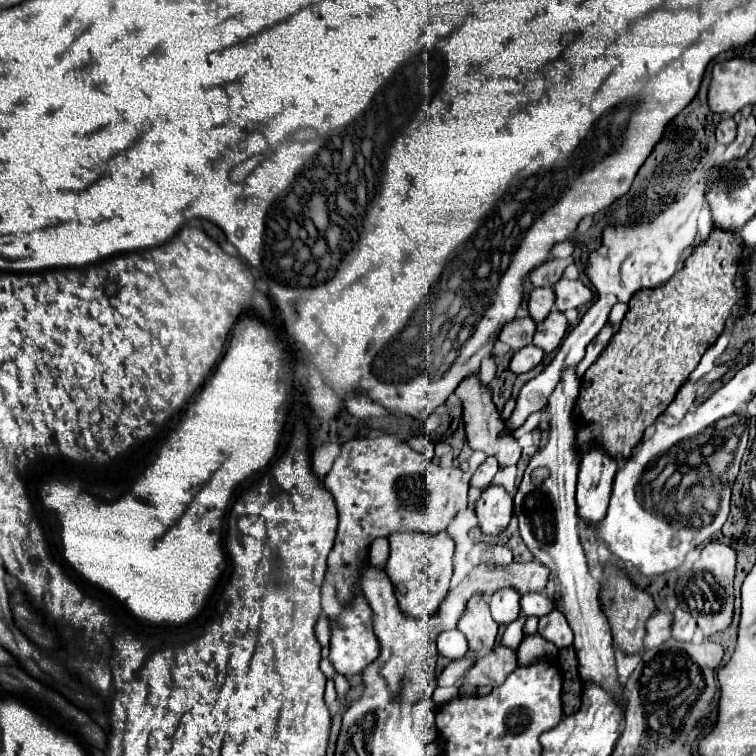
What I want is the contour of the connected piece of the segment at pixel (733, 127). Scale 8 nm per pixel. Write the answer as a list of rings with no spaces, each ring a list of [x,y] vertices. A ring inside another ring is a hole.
[[[733,117],[721,119],[721,123],[717,125],[717,131],[715,133],[717,133],[717,141],[719,143],[729,145],[735,139],[735,135],[737,135],[737,123],[735,123],[735,119]]]

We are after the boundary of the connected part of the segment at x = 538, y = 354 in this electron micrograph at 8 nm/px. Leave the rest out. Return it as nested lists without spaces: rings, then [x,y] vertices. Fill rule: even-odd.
[[[527,345],[527,347],[513,353],[511,371],[517,373],[517,375],[525,373],[525,371],[533,369],[541,359],[543,359],[543,351],[539,347],[535,347],[535,345]]]

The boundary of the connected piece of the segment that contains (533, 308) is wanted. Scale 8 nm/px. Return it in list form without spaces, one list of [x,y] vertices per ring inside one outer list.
[[[535,287],[529,293],[529,301],[527,301],[527,311],[531,315],[531,319],[535,319],[535,323],[543,321],[549,311],[555,305],[555,293],[551,287]]]

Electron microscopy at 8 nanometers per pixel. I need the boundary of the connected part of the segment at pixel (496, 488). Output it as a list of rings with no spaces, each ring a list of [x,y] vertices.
[[[491,485],[477,499],[475,513],[483,535],[499,535],[511,521],[513,499],[501,485]]]

